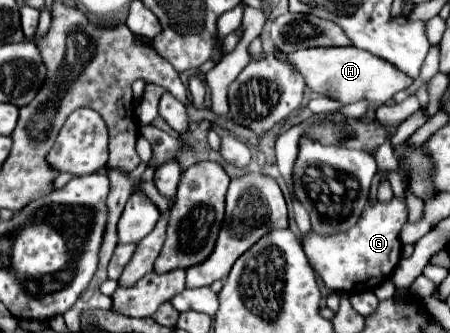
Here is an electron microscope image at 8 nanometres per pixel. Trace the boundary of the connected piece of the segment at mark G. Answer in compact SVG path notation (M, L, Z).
M393 197L393 201L387 205L367 205L359 223L351 227L347 233L339 233L335 237L319 237L311 231L307 237L303 237L303 249L311 267L329 289L345 293L373 291L379 283L391 277L395 265L401 261L399 231L405 225L405 221L407 205Z

